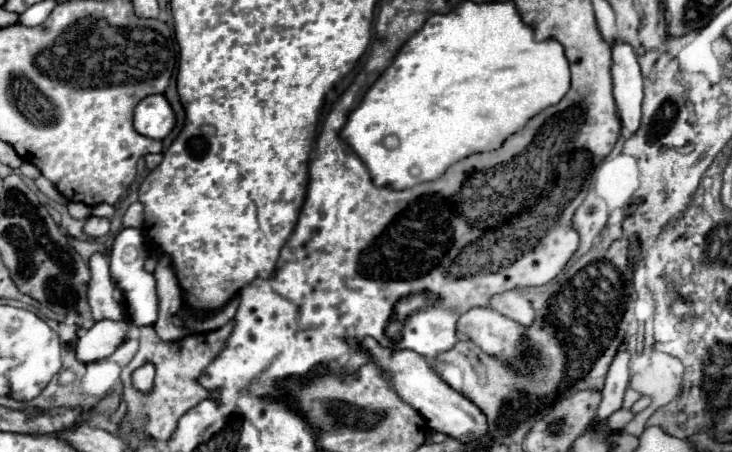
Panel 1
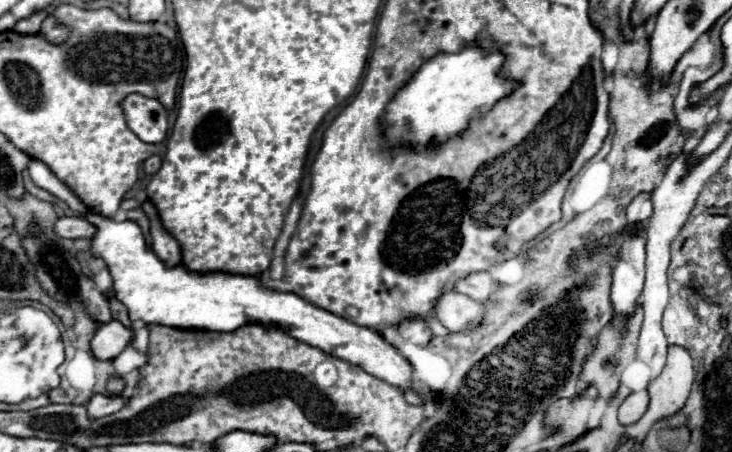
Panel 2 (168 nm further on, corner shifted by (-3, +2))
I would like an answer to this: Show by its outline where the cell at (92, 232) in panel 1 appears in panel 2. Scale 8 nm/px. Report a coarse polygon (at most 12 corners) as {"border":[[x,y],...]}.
{"border":[[61,216],[55,232],[61,238],[93,238],[97,226],[83,216]]}

